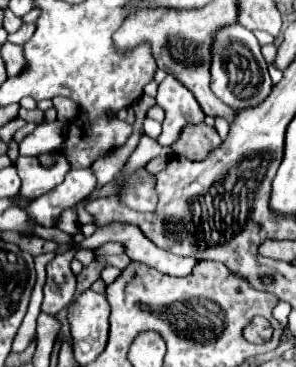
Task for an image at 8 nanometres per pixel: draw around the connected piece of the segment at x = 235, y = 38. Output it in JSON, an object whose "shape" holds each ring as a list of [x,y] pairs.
{"shape":[[[239,24],[223,28],[215,34],[213,42],[213,64],[211,64],[211,90],[229,108],[239,112],[241,108],[251,108],[261,104],[273,88],[267,72],[267,62],[261,56],[261,46],[253,32]]]}

